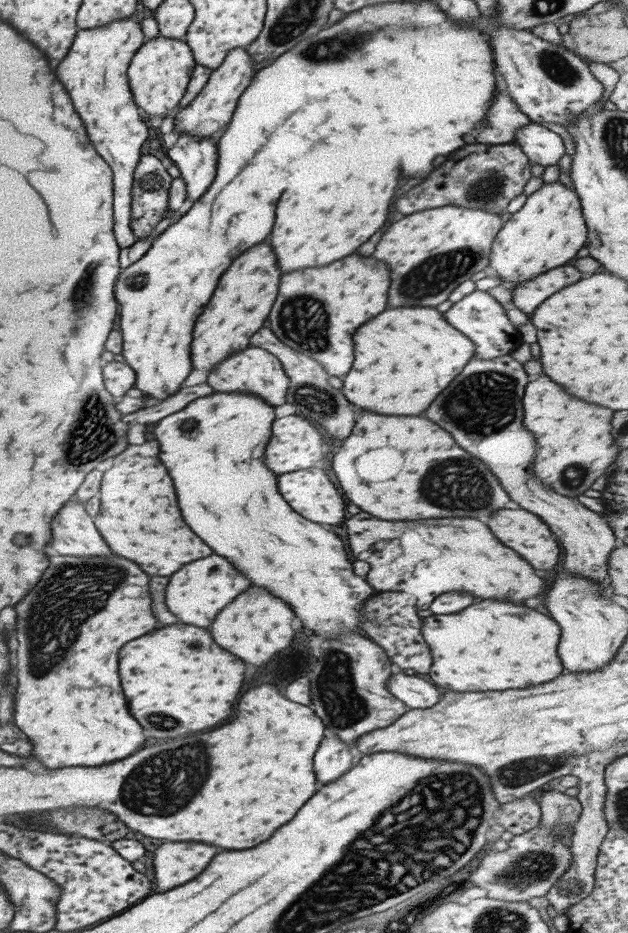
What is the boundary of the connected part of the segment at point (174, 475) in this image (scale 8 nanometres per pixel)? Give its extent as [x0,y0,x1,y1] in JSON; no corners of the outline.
[151,392,375,640]

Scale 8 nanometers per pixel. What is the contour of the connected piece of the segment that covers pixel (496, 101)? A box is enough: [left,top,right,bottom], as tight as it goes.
[474,83,530,145]

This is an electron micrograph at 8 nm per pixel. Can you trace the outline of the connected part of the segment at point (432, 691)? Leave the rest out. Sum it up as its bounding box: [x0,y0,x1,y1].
[386,674,439,709]

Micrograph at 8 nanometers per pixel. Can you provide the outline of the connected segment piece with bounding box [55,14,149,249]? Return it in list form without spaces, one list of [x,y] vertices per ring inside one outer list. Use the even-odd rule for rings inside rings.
[[[135,14],[99,28],[77,29],[65,60],[61,60],[55,68],[55,76],[69,94],[73,110],[85,126],[85,134],[112,172],[112,232],[119,249],[128,248],[136,242],[129,227],[132,176],[140,159],[139,148],[147,140],[149,125],[131,97],[126,72],[131,57],[145,41],[147,39],[141,33]]]

